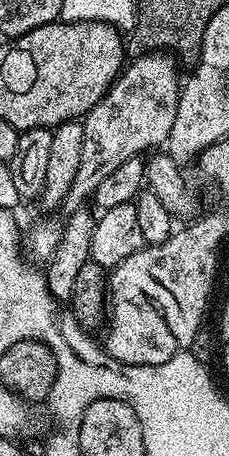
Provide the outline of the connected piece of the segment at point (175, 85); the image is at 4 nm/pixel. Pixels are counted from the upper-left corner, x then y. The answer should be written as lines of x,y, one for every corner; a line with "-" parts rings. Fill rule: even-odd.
143,53
140,59
135,59
127,66
122,68
122,72
119,77
115,80
112,86
108,89
107,94
104,95
103,99
97,101
93,105
91,111
87,112
85,118
82,120
83,132
85,133
85,141
81,145
81,169
77,169
77,177
73,181
73,185
69,189
65,203
68,208
74,209
77,207
84,206
85,201
90,200
94,196
97,185
101,185
101,181
105,181
105,177
109,177
113,173
113,169
117,169
121,165
132,162
142,151
150,152
152,149
150,147
155,147
158,145
166,144
169,133
173,129
173,117
177,117
177,105
179,104
179,93
181,90
181,75
179,79
179,71
175,68
175,63
170,54
167,53

